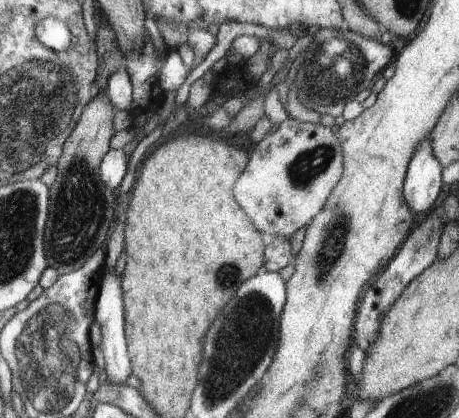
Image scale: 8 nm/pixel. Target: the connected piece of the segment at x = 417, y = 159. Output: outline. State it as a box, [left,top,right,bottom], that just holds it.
[403,138,443,218]

